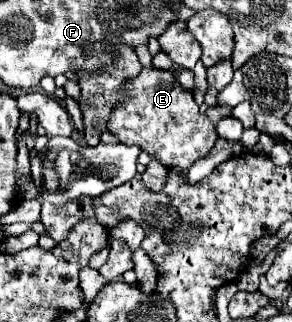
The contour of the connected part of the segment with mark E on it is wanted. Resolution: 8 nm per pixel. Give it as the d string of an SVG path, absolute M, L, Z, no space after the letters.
M143 68L127 86L127 96L129 98L113 110L109 120L109 132L115 134L121 144L139 146L167 168L181 170L187 170L197 158L207 156L213 148L217 140L215 124L199 110L193 94L185 92L171 72Z

